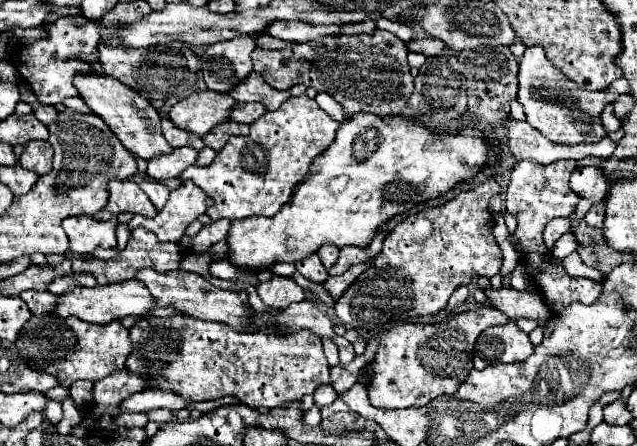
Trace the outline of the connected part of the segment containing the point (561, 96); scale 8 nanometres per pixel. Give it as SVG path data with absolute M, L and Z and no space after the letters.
M540 45L528 47L524 51L524 57L520 59L518 103L524 107L526 121L554 143L576 145L600 141L606 135L600 123L600 113L608 103L614 101L614 97L616 93L610 93L610 89L598 93L578 89L566 75L550 65Z

